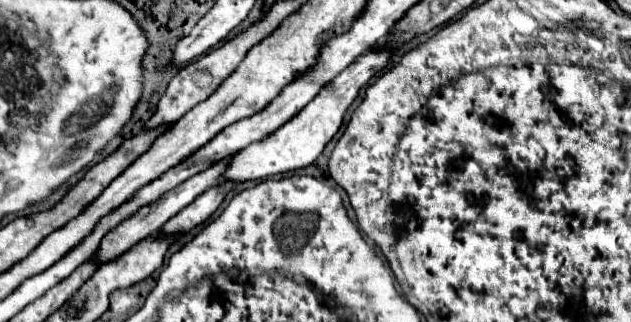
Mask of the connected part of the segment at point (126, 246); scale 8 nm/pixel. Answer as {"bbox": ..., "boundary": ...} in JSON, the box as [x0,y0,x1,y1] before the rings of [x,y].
{"bbox":[92,159,226,265],"boundary":[[[222,159],[222,163],[216,163],[216,165],[210,167],[208,171],[202,171],[202,175],[190,177],[186,183],[182,183],[182,185],[174,187],[172,191],[164,193],[160,199],[156,199],[156,201],[152,201],[152,203],[140,207],[132,217],[124,219],[122,223],[118,223],[114,229],[110,229],[110,231],[102,237],[102,241],[100,241],[98,249],[96,249],[96,253],[92,255],[92,259],[94,259],[98,265],[110,263],[110,261],[118,259],[120,255],[124,255],[126,251],[130,251],[130,247],[134,247],[138,241],[142,241],[142,239],[146,239],[148,235],[156,233],[158,227],[162,227],[162,223],[166,223],[166,219],[174,217],[182,207],[190,205],[198,195],[202,195],[204,191],[208,191],[210,187],[214,187],[214,185],[218,183],[218,175],[222,175],[222,167],[226,167],[226,159]]]}

